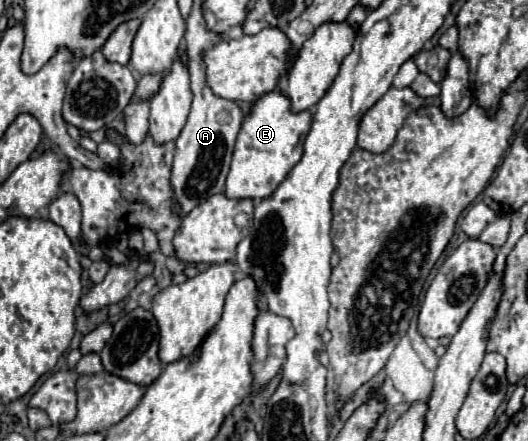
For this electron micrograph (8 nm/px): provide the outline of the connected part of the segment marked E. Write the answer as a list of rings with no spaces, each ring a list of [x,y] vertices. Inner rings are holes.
[[[269,91],[257,99],[251,115],[243,121],[237,135],[231,171],[225,185],[225,197],[229,199],[253,199],[261,201],[277,189],[277,185],[289,175],[293,165],[301,159],[303,141],[311,127],[311,113],[293,113],[289,99],[279,91]]]

